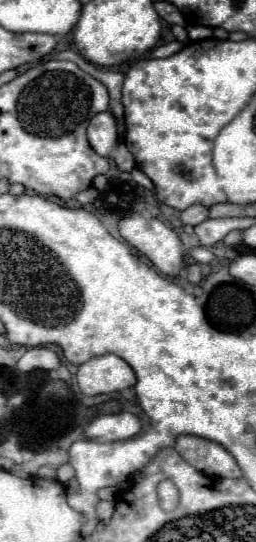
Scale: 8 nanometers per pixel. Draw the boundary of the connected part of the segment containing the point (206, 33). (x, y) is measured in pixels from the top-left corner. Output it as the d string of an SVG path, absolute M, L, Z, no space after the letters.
M197 25L197 27L187 27L187 31L189 31L189 39L191 39L191 41L201 41L201 39L213 37L213 31L211 31L209 27L201 27L201 25Z

